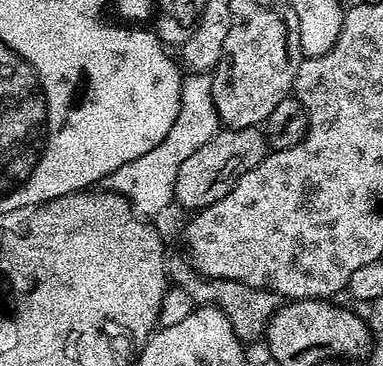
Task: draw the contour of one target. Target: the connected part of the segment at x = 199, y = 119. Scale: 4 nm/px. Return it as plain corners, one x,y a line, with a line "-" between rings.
189,72
180,82
180,106
178,119
174,119
174,127
166,134
166,139
154,147
154,151
146,151
146,155
138,155
130,163
122,163
118,171
114,171
106,179
109,190
125,197
132,204
132,210
145,219
156,219
156,216
174,201
174,183
178,179
178,167
190,159
202,143
210,143
210,139
221,128
220,116
214,107
212,98
212,78
208,73

